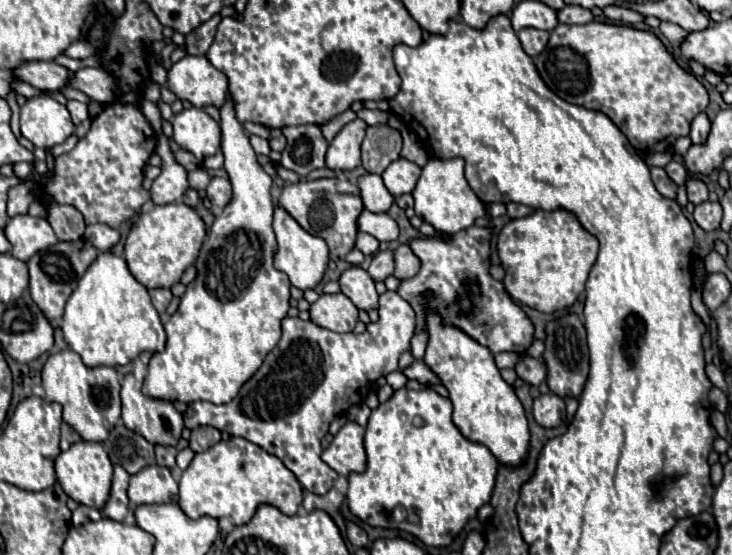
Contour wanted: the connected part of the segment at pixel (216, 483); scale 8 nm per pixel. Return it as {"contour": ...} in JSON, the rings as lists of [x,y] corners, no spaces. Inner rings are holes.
{"contour":[[[229,438],[221,440],[209,450],[195,454],[193,462],[189,468],[183,472],[179,480],[179,506],[189,518],[201,518],[201,516],[213,516],[213,518],[229,518],[233,524],[245,524],[253,518],[255,510],[259,504],[271,504],[279,508],[283,514],[293,516],[297,514],[297,506],[301,504],[301,484],[297,482],[295,474],[285,468],[285,464],[277,458],[271,456],[269,452],[263,452],[257,444],[251,444],[249,440],[243,438]]]}

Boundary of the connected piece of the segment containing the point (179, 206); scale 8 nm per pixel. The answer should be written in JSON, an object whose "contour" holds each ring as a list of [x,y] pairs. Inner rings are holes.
{"contour":[[[183,202],[153,206],[153,210],[141,214],[127,236],[125,248],[129,270],[147,288],[171,288],[181,280],[185,268],[197,260],[203,240],[205,222],[191,206]]]}

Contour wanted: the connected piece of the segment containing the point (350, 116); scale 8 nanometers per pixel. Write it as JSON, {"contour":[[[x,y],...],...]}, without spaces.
{"contour":[[[345,110],[343,114],[339,114],[337,118],[333,118],[331,122],[327,122],[327,124],[323,124],[321,126],[321,130],[323,130],[323,136],[331,142],[337,134],[339,134],[339,130],[345,126],[345,124],[349,124],[351,120],[355,120],[357,118],[357,114],[353,112],[353,110]]]}

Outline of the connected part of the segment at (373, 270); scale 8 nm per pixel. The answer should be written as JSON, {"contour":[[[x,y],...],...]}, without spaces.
{"contour":[[[377,252],[371,260],[371,266],[369,266],[369,276],[375,280],[375,282],[383,282],[387,276],[393,274],[393,252]]]}

